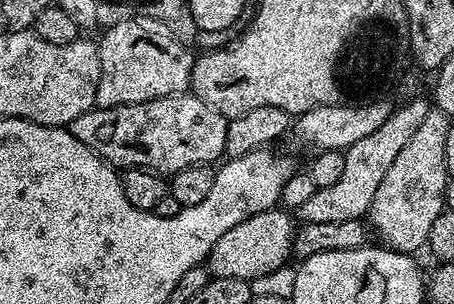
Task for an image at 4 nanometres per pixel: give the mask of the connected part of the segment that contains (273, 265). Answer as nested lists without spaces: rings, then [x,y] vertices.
[[[285,209],[264,211],[263,213],[257,213],[255,217],[247,217],[247,221],[239,221],[239,225],[235,225],[235,229],[227,229],[227,233],[223,237],[219,237],[219,241],[215,241],[207,260],[210,276],[218,279],[255,281],[267,273],[275,273],[275,269],[284,267],[290,262],[293,255],[294,230],[294,216]]]

